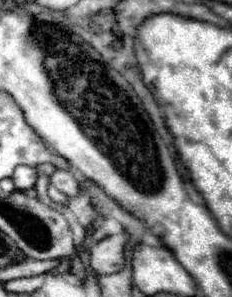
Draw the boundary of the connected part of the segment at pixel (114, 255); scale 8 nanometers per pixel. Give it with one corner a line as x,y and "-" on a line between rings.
125,233
107,237
99,243
95,243
89,249
89,261
91,261
91,269
97,275
109,275
109,273
117,273
121,271
121,267
125,265
123,259
123,245
127,241

